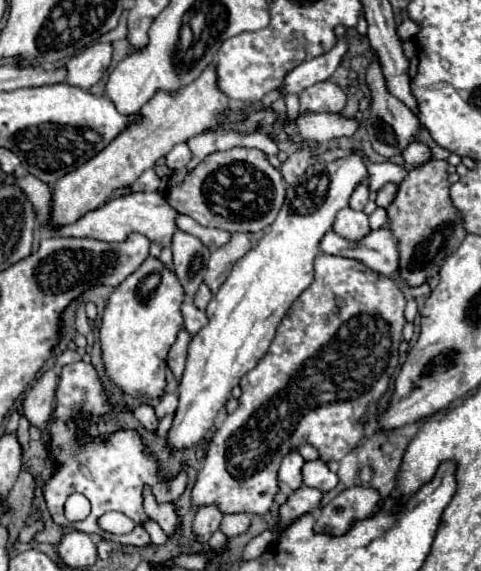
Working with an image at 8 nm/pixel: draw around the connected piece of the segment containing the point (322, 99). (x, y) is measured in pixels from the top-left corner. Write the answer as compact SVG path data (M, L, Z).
M321 81L321 83L315 83L313 87L307 87L305 91L301 91L299 101L301 101L301 111L339 113L339 111L343 111L343 107L347 103L347 95L339 85L335 85L331 81Z

